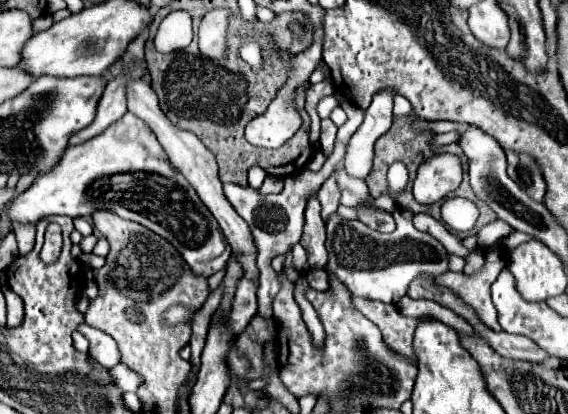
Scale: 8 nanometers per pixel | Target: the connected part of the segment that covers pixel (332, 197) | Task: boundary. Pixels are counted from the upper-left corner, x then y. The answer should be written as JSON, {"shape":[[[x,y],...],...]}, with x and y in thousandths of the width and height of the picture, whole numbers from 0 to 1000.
{"shape":[[[581,425],[570,444],[567,444],[567,454],[563,454],[563,464],[560,464],[560,483],[563,483],[563,493],[567,493],[567,531],[570,536],[577,536],[577,527],[592,512],[592,502],[595,502],[595,483],[599,483],[599,459],[595,459],[595,449],[592,449],[592,435],[588,435],[588,425]]]}

